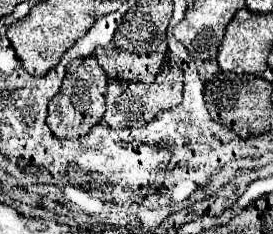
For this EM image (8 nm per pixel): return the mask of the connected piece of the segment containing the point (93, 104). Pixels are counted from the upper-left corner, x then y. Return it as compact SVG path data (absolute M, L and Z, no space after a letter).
M93 55L71 61L67 65L67 75L63 79L59 93L49 101L47 127L51 129L51 133L63 139L85 137L101 121L105 113L105 87L107 87L107 77L103 75L103 69L99 67Z

